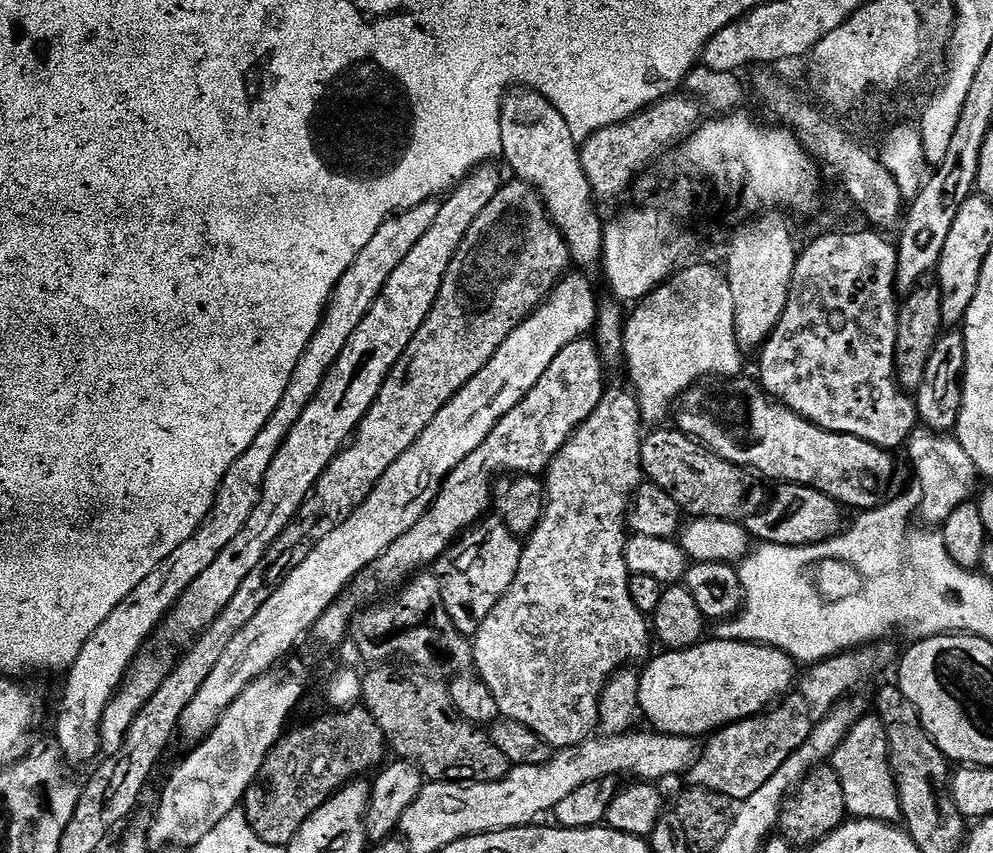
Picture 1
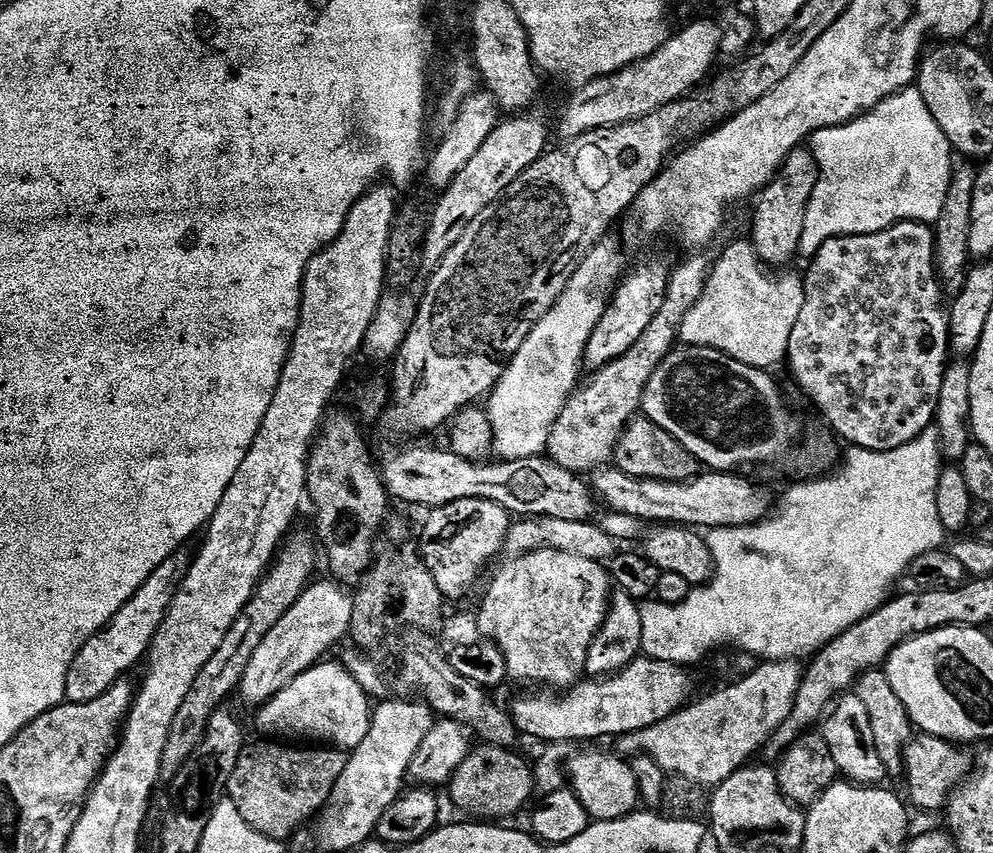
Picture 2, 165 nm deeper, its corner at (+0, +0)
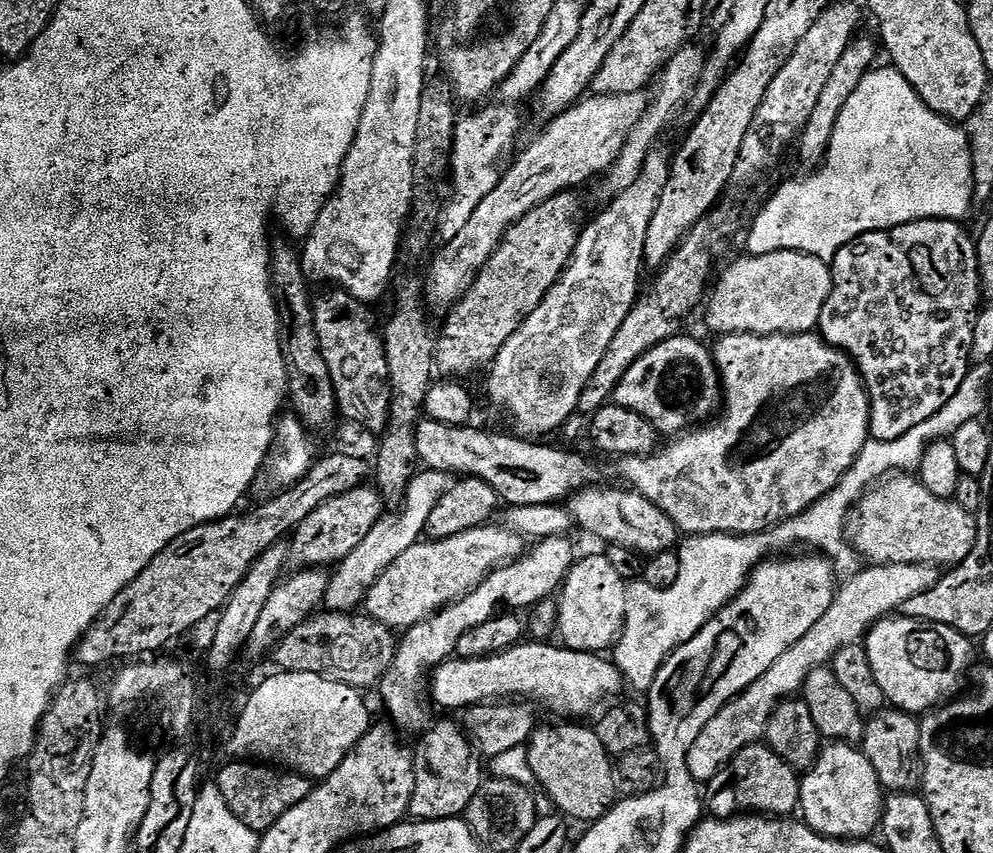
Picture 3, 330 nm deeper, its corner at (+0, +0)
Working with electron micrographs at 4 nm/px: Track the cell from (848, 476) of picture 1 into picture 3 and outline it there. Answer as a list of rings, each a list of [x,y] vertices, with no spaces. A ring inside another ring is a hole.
[[[684,335],[672,336],[642,354],[622,375],[614,393],[615,404],[626,410],[634,410],[634,414],[642,414],[642,418],[649,420],[657,432],[668,438],[711,421],[722,408],[720,371],[716,369],[711,351],[707,347],[704,349],[694,337]]]

